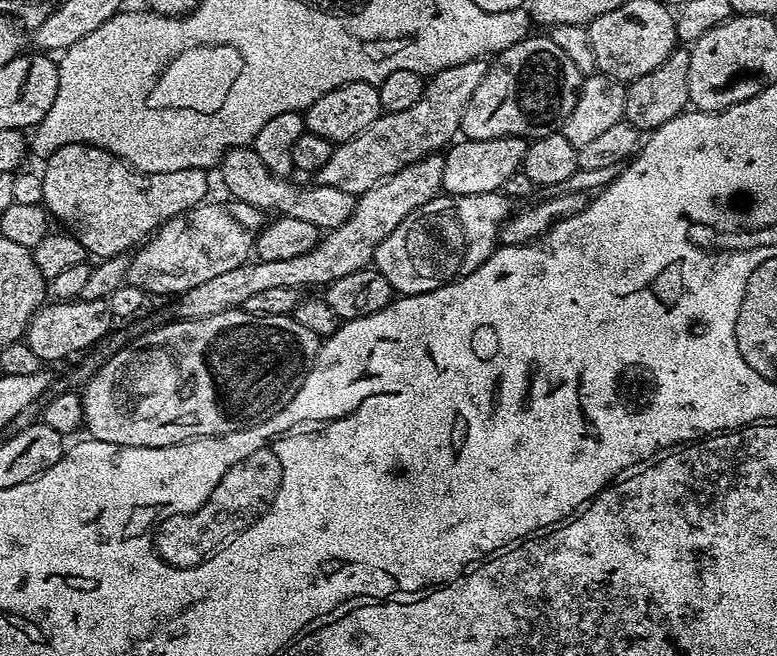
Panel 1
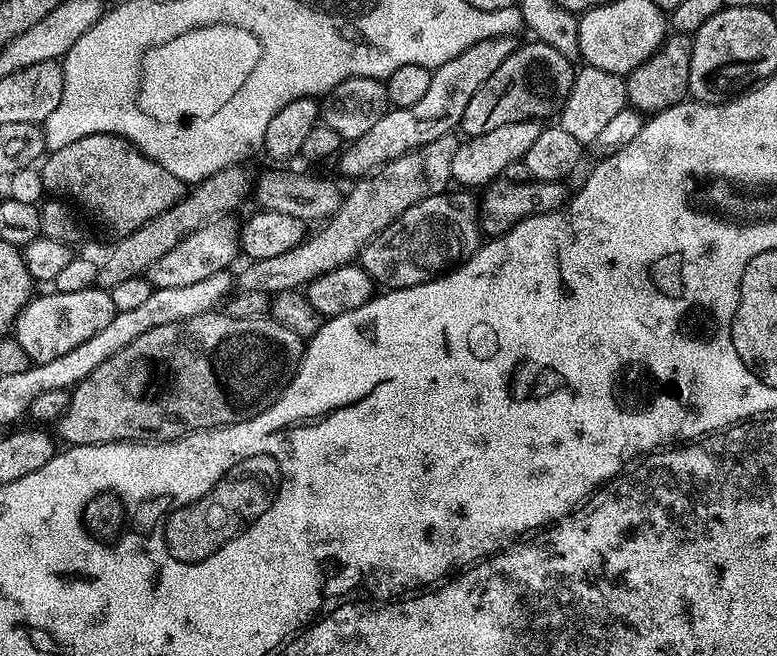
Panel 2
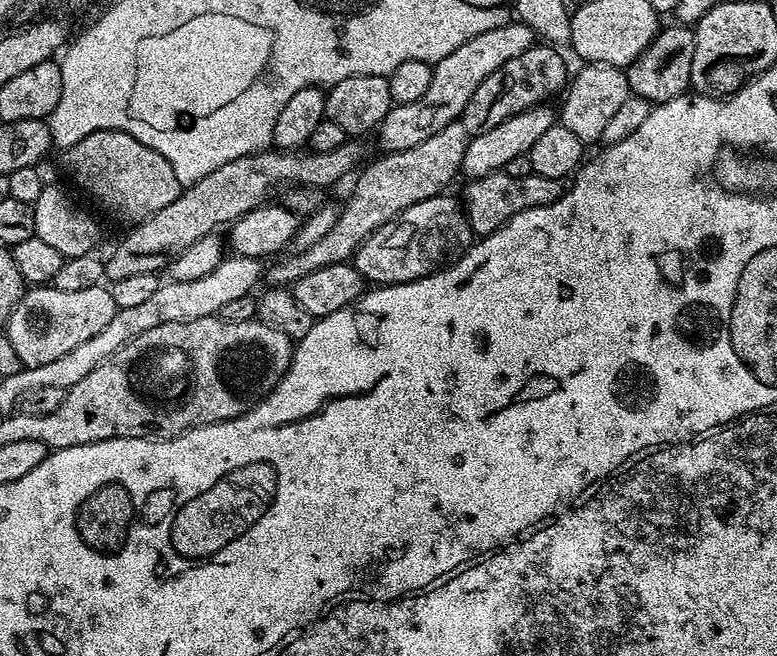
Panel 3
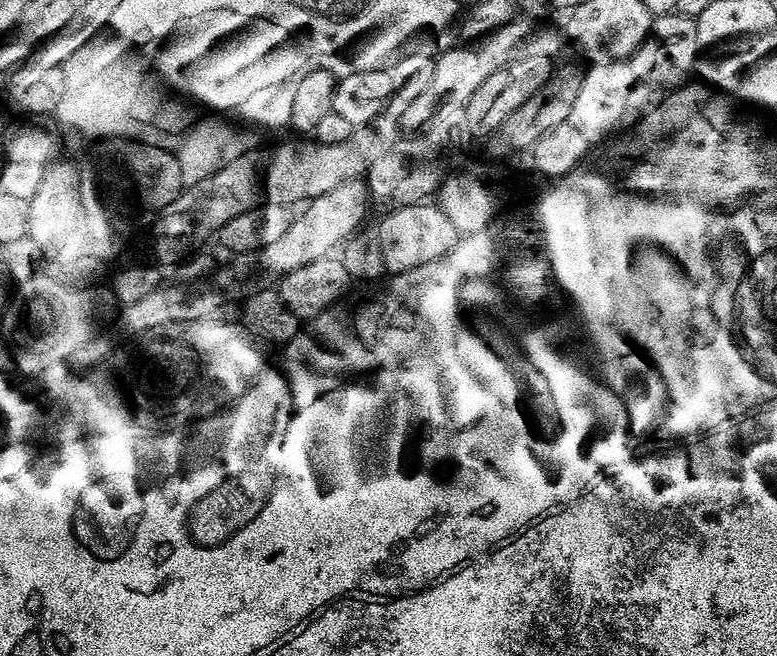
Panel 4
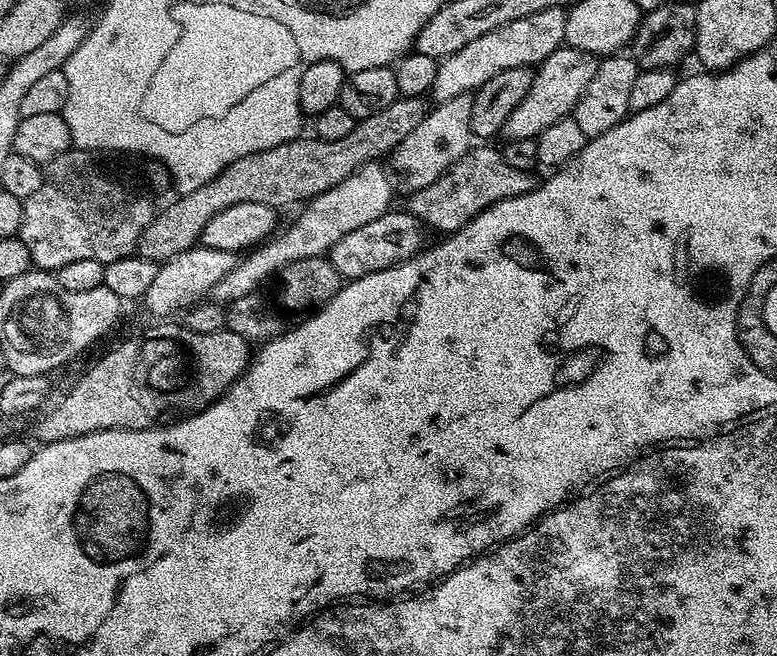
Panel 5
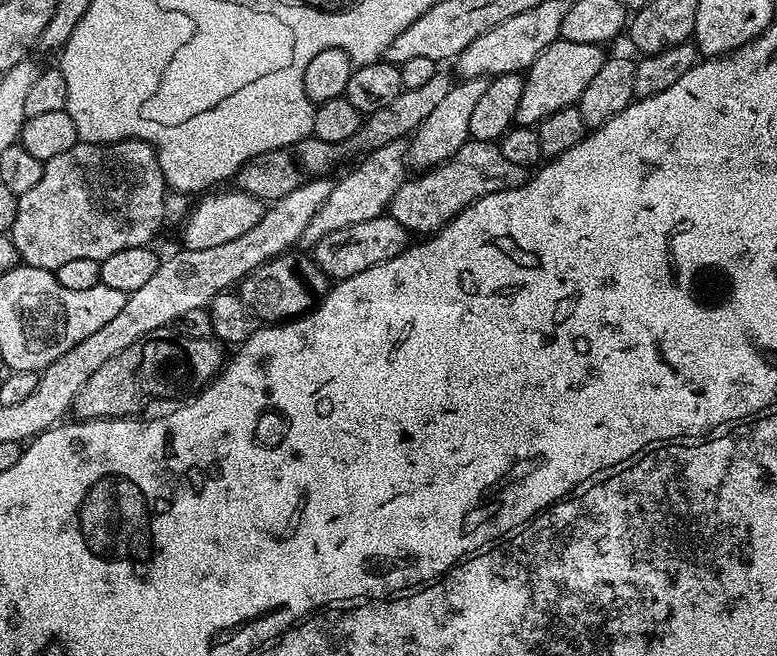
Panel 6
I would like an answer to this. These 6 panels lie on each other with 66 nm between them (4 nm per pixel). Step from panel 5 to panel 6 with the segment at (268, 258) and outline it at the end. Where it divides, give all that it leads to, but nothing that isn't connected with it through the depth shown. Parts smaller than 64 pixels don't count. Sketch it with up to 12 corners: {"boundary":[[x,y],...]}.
{"boundary":[[408,140],[386,142],[333,183],[302,240],[389,211]]}

